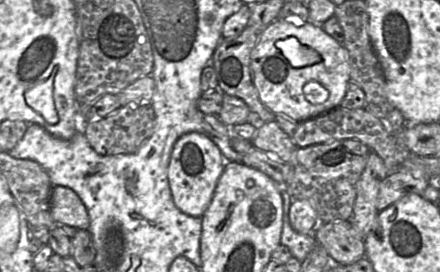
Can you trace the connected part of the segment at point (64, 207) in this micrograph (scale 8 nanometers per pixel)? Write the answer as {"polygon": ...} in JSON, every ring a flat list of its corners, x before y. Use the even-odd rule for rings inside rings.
{"polygon":[[56,186,52,190,50,212,58,226,68,225,88,230,90,218,80,197,70,188]]}

